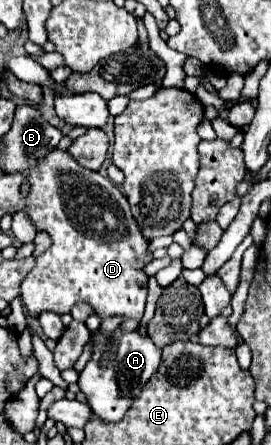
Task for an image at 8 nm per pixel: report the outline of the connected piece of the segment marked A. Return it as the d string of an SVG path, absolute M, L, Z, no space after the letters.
M115 328L111 334L101 334L99 330L93 332L91 344L91 358L79 374L77 384L97 416L101 416L105 422L121 420L133 404L133 398L157 372L161 364L161 350L149 340L149 336L143 336L137 330L123 332L121 328Z

